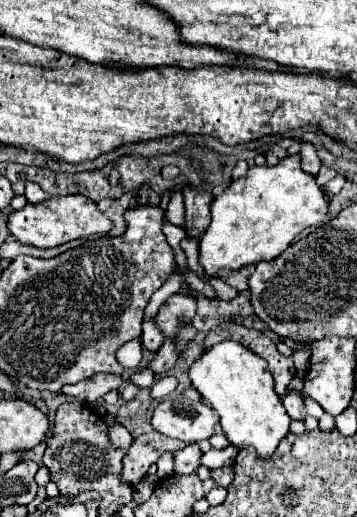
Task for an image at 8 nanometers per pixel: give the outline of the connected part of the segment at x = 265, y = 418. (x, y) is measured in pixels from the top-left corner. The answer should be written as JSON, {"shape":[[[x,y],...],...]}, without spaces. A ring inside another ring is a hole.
{"shape":[[[214,345],[206,349],[188,373],[192,387],[212,405],[220,415],[220,425],[232,445],[238,449],[252,445],[262,457],[270,457],[280,439],[290,433],[290,417],[274,393],[274,381],[268,363],[242,345]]]}

